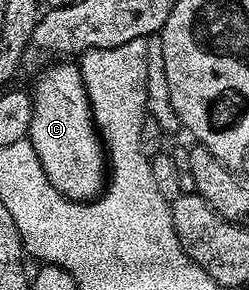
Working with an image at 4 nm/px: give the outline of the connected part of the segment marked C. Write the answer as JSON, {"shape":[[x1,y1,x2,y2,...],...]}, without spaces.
{"shape":[[59,60,56,66,47,66,39,74,33,89,33,120,29,135,41,168,49,176,49,184,57,188,66,198,74,202,89,202,99,197,109,178,109,163,105,153,105,143,95,128,95,117,91,114,91,101,83,83,78,65,71,60]]}

